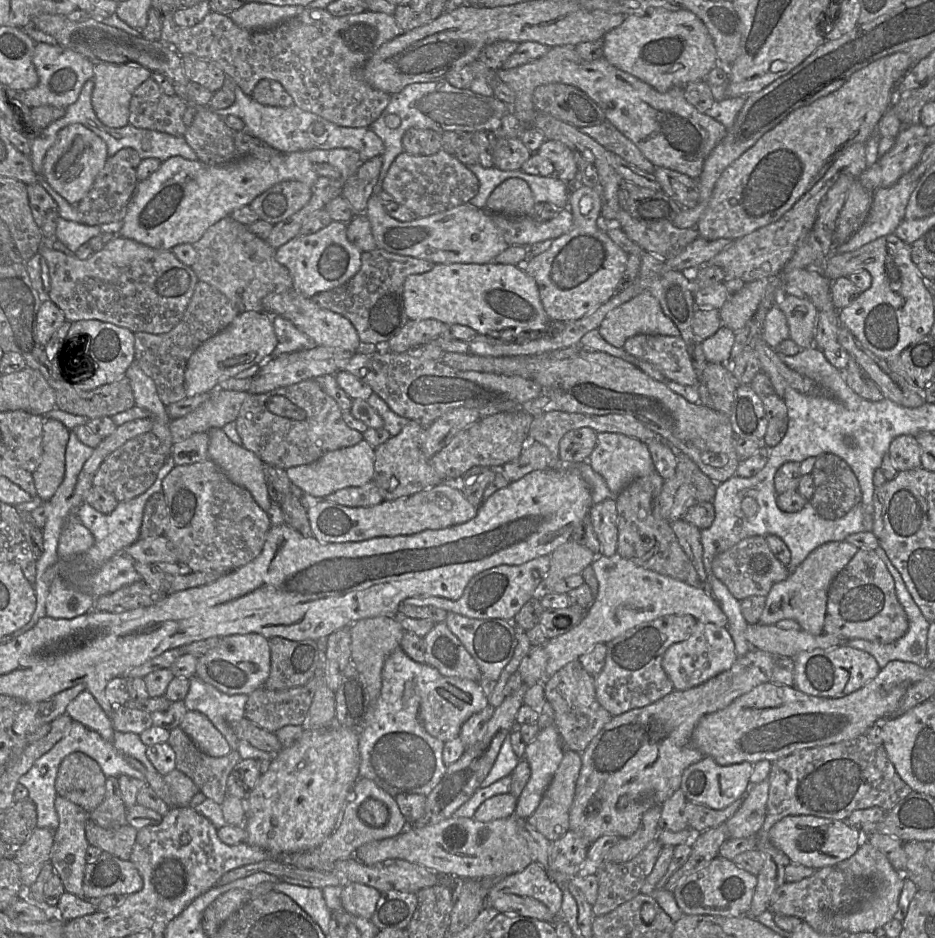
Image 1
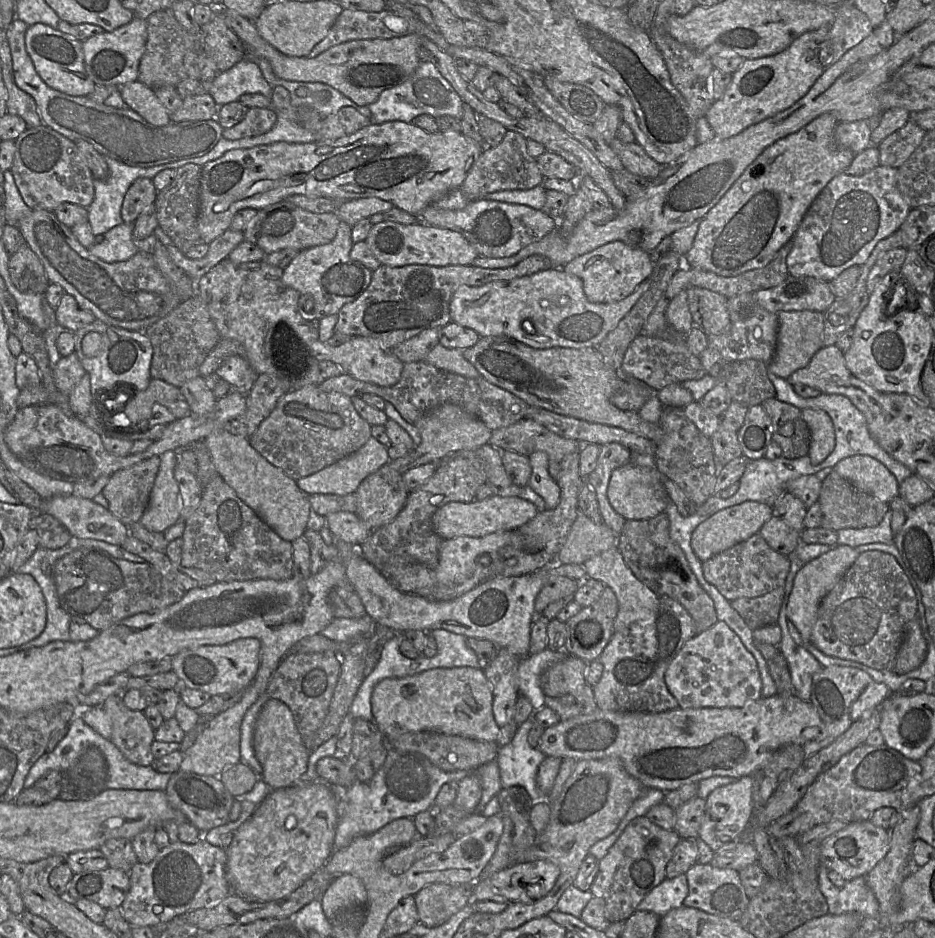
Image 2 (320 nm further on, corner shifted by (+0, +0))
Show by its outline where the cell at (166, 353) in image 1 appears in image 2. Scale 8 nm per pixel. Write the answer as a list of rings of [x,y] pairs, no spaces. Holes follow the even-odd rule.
[[[198,293],[182,301],[167,316],[149,326],[145,330],[145,335],[149,338],[153,349],[150,376],[178,388],[199,376],[201,364],[221,338]]]

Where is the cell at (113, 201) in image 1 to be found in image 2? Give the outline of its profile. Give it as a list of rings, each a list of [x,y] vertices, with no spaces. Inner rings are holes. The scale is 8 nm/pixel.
[[[138,178],[129,187],[121,207],[124,223],[134,223],[141,212],[154,204],[158,191],[149,178]]]

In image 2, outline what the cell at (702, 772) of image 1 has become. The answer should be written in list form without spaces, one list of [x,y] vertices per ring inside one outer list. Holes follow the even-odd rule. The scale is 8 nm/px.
[[[752,775],[738,778],[735,782],[715,788],[707,797],[704,819],[698,839],[714,852],[726,844],[736,842],[748,828],[753,817]]]

